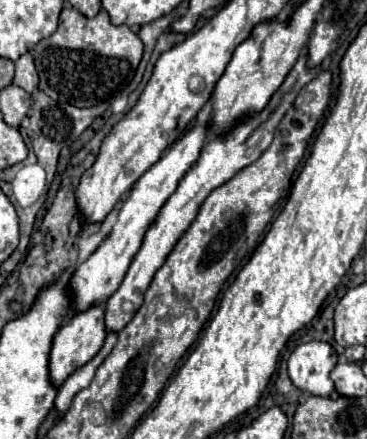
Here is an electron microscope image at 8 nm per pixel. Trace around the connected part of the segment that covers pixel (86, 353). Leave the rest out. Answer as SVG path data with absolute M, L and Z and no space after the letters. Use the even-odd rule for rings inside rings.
M91 306L83 312L75 312L55 334L53 338L53 348L51 348L51 360L49 360L49 366L51 366L51 380L55 386L63 384L63 380L79 366L87 364L103 346L105 342L105 336L107 336L107 330L105 330L105 308L101 306Z

